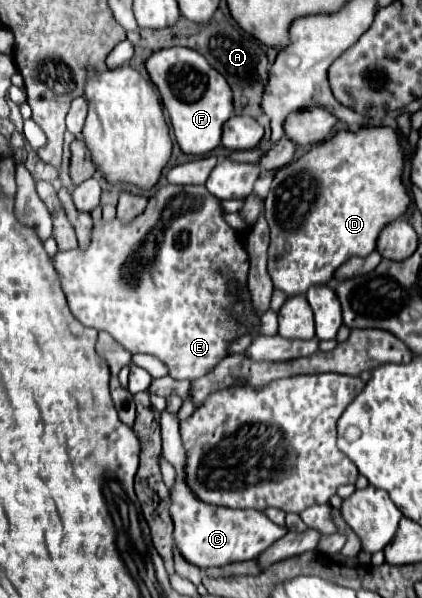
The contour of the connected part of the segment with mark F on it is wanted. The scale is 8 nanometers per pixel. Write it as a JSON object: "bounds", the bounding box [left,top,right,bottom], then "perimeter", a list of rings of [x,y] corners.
{"bounds":[146,47,234,155],"perimeter":[[[170,47],[156,51],[146,61],[148,75],[158,87],[162,103],[170,115],[174,137],[188,155],[206,155],[220,145],[222,125],[234,115],[232,89],[226,79],[194,49]]]}

